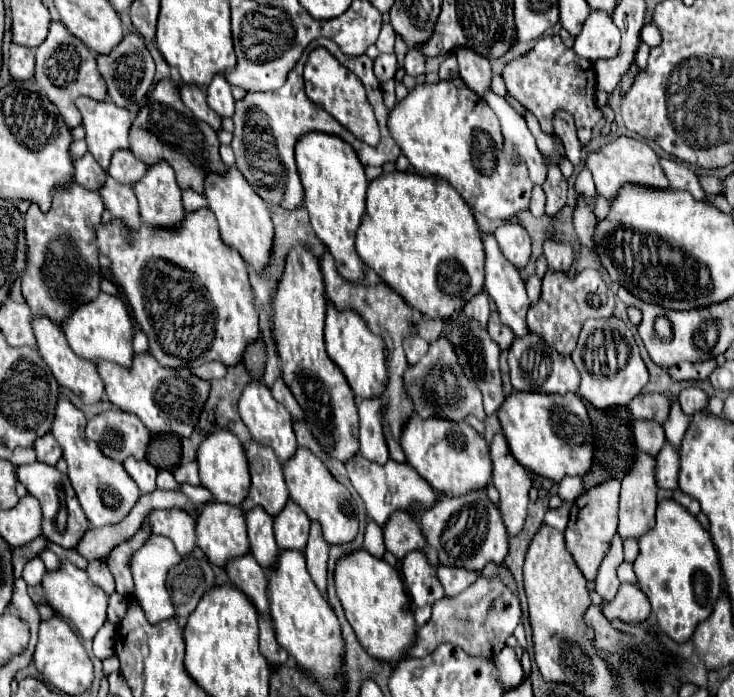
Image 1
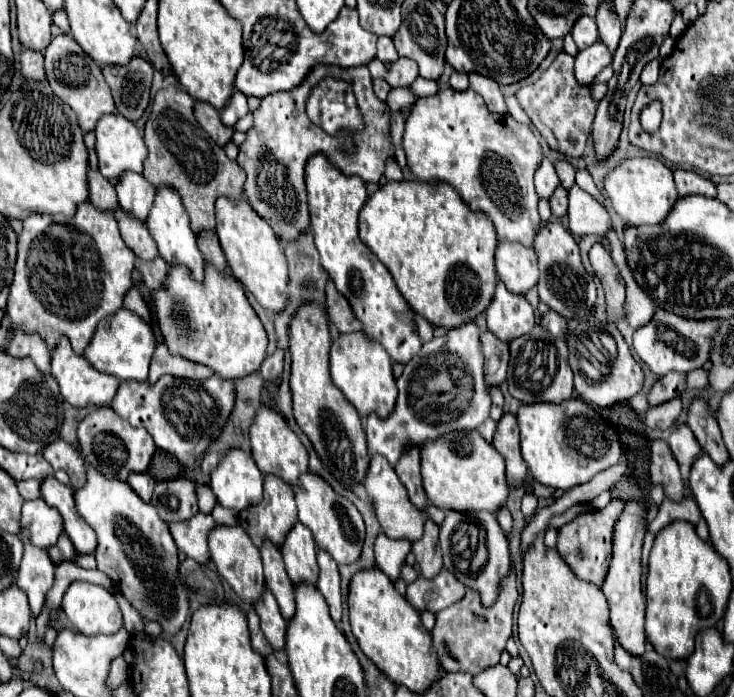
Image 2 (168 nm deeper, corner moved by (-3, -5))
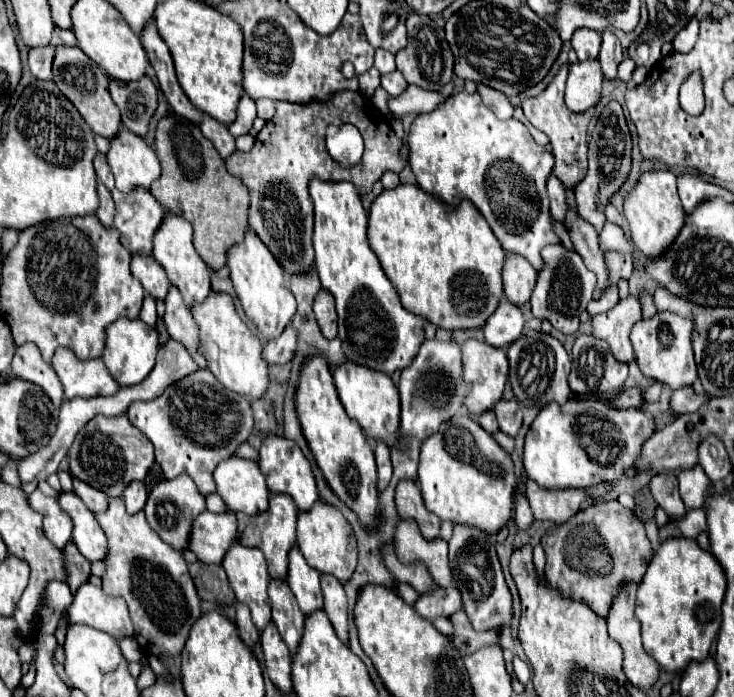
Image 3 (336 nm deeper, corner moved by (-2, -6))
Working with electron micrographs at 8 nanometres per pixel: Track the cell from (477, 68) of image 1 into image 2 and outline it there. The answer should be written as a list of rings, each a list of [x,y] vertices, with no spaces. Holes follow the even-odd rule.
[[[470,73],[470,87],[484,97],[486,105],[490,111],[494,113],[506,113],[506,103],[504,103],[504,95],[500,93],[500,87],[496,85],[496,81],[480,75],[480,73]]]

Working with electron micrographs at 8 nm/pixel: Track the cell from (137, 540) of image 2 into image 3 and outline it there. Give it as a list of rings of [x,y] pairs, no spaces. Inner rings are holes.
[[[111,498],[109,508],[95,516],[109,540],[109,554],[103,560],[107,566],[103,590],[109,596],[125,600],[135,626],[135,640],[145,654],[167,658],[181,654],[191,626],[201,616],[201,598],[189,576],[185,558],[151,530],[145,514],[129,516],[121,498]]]

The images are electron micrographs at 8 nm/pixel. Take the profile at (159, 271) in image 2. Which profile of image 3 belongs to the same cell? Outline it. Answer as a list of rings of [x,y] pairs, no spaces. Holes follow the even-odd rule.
[[[171,286],[167,298],[165,298],[165,326],[167,332],[171,336],[171,340],[179,340],[187,352],[191,354],[191,358],[195,358],[199,368],[205,368],[207,362],[203,360],[203,356],[199,354],[199,326],[193,322],[193,316],[189,310],[185,310],[187,306],[183,304],[183,298],[179,296],[179,290],[175,286]]]

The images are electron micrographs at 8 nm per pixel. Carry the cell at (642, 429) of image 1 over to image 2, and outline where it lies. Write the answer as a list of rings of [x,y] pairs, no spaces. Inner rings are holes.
[[[652,441],[650,447],[650,477],[654,483],[664,487],[666,497],[680,501],[684,497],[684,479],[680,475],[678,463],[672,457],[672,451],[666,441]]]

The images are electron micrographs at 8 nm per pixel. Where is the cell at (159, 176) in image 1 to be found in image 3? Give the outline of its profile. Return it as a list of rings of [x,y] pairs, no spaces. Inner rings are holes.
[[[167,212],[161,228],[155,234],[155,242],[153,242],[153,258],[161,264],[161,268],[165,270],[165,274],[169,276],[171,284],[181,292],[183,302],[187,308],[191,308],[193,304],[201,304],[209,292],[211,292],[211,284],[209,284],[209,268],[207,264],[199,258],[195,246],[193,246],[193,230],[187,224],[187,220]]]

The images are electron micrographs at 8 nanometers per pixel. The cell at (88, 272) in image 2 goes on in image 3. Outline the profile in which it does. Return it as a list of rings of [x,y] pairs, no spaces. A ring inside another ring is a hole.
[[[77,216],[19,230],[19,240],[9,252],[1,274],[1,314],[15,344],[35,344],[45,362],[51,362],[59,346],[73,348],[79,358],[99,358],[105,350],[105,328],[119,316],[137,318],[145,292],[129,270],[131,252],[121,246],[115,228],[105,228],[95,216]]]

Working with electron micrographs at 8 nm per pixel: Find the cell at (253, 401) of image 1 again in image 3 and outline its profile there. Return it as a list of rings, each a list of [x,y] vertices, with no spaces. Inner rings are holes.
[[[269,436],[265,438],[263,446],[261,446],[261,458],[259,458],[259,468],[269,484],[269,490],[273,494],[287,494],[295,500],[297,508],[301,512],[307,512],[317,500],[319,500],[319,490],[315,486],[315,478],[311,472],[311,466],[307,462],[307,458],[303,456],[303,452],[299,450],[299,446],[293,440],[281,438],[281,436]]]

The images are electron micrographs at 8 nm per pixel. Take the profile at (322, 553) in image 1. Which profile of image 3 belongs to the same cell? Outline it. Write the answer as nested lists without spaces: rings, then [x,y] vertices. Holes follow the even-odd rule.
[[[321,574],[321,588],[325,596],[325,614],[329,616],[341,642],[349,642],[349,622],[347,622],[347,598],[341,582],[335,582],[329,574]]]

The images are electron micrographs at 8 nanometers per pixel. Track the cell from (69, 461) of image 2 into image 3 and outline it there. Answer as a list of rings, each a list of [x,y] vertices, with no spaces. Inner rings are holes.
[[[77,478],[73,480],[73,486],[75,486],[75,494],[87,504],[89,510],[93,510],[93,512],[103,512],[103,510],[107,510],[107,502],[109,502],[107,494],[99,492],[99,490],[95,490],[95,488],[91,488],[91,486],[87,486],[85,482],[81,482],[81,480],[77,480]]]

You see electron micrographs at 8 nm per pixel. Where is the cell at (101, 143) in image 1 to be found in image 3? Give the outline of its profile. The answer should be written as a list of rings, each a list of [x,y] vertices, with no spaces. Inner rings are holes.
[[[127,128],[111,140],[107,162],[115,176],[115,186],[129,194],[135,188],[151,190],[151,184],[161,176],[161,164],[151,146]]]

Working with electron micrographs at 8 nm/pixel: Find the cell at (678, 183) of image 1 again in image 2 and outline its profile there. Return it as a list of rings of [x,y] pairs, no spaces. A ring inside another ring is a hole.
[[[676,169],[674,171],[674,183],[676,183],[676,189],[680,193],[680,197],[684,195],[704,195],[704,197],[716,197],[716,185],[698,175],[696,171],[686,171],[686,169]]]

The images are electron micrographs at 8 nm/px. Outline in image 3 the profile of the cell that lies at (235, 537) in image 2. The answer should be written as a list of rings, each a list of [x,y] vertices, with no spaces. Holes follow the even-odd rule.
[[[235,542],[225,554],[223,568],[237,600],[249,606],[253,624],[263,630],[267,622],[271,622],[271,604],[267,596],[269,572],[263,554],[257,548]]]

